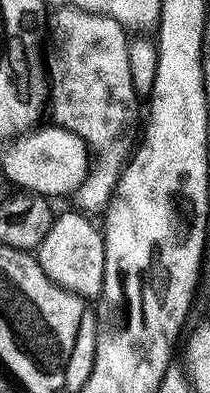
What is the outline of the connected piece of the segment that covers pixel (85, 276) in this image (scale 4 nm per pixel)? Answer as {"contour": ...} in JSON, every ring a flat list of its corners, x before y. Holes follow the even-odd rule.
{"contour":[[81,210,66,211,57,216,48,229,48,237,37,249,36,258,44,273,56,285,77,295,83,301,97,300,104,285,104,249,106,241,101,230,89,223],[86,218,86,219,85,219]]}

